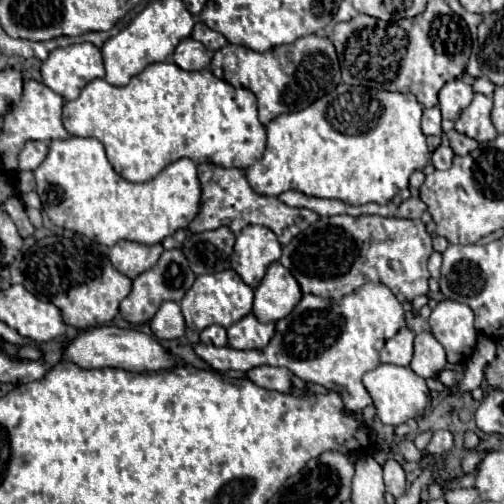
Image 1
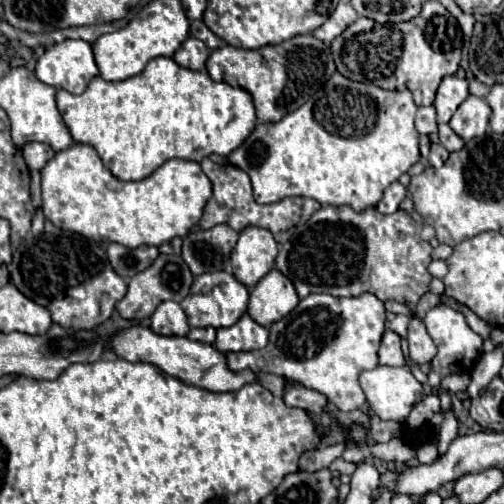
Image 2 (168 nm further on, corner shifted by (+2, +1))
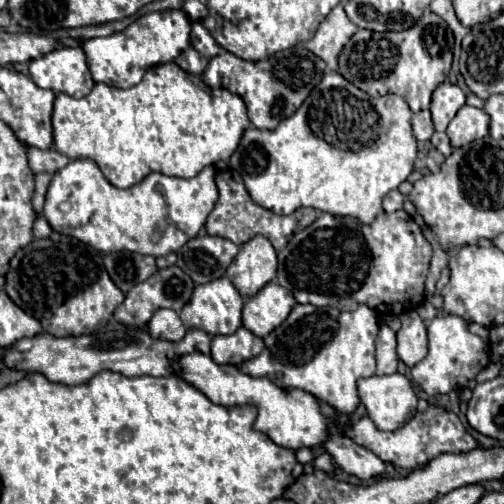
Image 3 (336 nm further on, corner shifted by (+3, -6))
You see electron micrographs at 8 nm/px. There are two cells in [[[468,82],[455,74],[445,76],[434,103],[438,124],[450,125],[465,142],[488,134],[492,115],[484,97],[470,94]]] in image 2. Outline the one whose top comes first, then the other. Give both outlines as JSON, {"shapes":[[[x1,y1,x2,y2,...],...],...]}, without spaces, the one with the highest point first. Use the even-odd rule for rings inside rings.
{"shapes":[[[455,74,445,76,437,88,435,98,436,120,438,124,449,124,449,120,459,108,459,105,469,97,467,79,460,79]],[[470,94,457,111,449,124,451,129,464,139,465,142,476,137,484,137,490,128,492,112,490,105,484,97,477,97]]]}

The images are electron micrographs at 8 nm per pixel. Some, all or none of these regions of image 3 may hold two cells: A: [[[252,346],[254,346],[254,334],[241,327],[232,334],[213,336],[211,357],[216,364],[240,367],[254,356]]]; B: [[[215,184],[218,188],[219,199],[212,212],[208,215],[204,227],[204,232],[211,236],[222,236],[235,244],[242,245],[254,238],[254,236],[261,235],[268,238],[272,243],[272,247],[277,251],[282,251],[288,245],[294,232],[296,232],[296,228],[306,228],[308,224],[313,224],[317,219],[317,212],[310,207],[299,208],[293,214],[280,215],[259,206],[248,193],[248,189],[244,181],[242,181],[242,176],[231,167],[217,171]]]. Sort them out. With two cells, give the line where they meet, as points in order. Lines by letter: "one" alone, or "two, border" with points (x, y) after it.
A: one
B: one

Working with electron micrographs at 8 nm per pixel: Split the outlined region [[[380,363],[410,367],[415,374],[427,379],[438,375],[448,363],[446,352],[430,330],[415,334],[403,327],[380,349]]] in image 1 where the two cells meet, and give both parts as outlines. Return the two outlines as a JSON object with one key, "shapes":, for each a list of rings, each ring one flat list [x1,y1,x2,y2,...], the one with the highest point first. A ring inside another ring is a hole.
{"shapes":[[[403,327,391,339,384,341,380,349,380,363,395,364,410,367,414,354,415,333,408,327]],[[428,328,415,334,414,354,410,362,410,368,415,374,424,379,435,377,445,369,447,363,443,346]]]}

